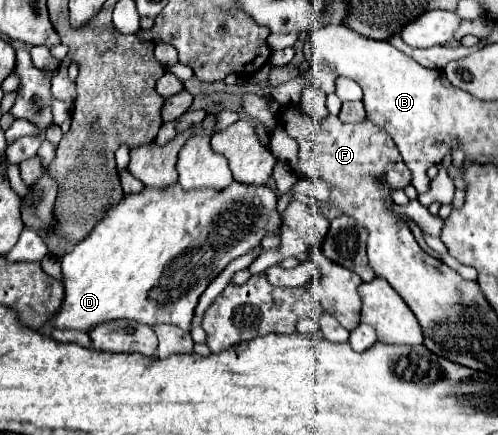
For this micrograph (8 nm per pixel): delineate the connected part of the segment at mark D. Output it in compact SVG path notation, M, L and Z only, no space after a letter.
M232 180L232 186L226 186L224 190L184 190L178 182L176 186L170 186L168 190L156 190L156 188L148 188L144 186L140 192L136 194L124 194L120 198L120 202L116 206L112 206L104 218L98 222L98 226L94 226L88 232L88 238L84 238L82 242L78 242L72 252L68 252L66 256L62 256L62 272L64 272L64 288L66 288L66 298L58 310L58 314L50 320L52 328L60 328L60 330L82 330L88 332L92 326L106 322L106 320L116 320L116 318L132 318L138 320L142 324L158 324L158 322L168 322L168 324L176 324L182 330L190 330L190 322L194 316L194 308L198 304L200 294L208 288L208 284L238 256L250 252L252 248L256 248L262 238L266 234L278 234L280 224L282 224L282 216L280 212L276 212L276 190L270 186L244 186L242 182Z

